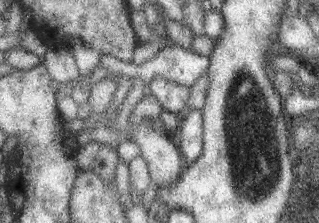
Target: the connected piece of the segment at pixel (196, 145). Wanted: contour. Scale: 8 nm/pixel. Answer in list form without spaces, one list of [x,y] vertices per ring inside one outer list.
[[[199,109],[188,111],[174,131],[175,145],[184,164],[193,163],[202,149],[202,116]]]

